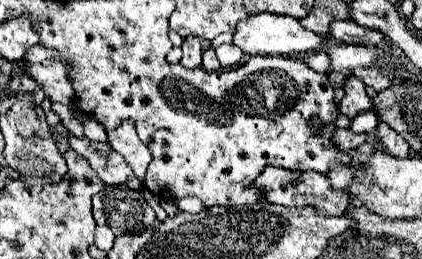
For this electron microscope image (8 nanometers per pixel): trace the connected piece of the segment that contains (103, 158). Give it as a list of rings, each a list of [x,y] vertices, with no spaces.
[[[68,136],[68,146],[72,150],[76,150],[78,154],[82,154],[92,170],[100,176],[100,180],[104,184],[126,184],[134,190],[142,188],[142,182],[134,176],[132,168],[126,164],[126,160],[110,148],[110,144],[102,144],[102,142],[90,142],[88,138],[76,138],[76,136]]]

